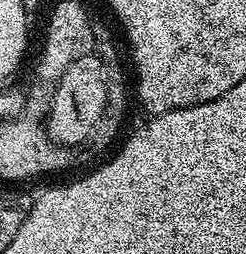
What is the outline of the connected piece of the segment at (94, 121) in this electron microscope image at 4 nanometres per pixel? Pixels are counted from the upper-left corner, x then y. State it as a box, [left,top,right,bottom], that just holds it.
[44,53,105,147]

